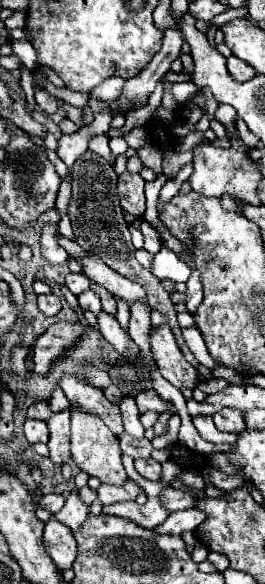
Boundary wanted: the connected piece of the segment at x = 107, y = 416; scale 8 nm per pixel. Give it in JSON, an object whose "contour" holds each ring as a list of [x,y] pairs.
{"contour":[[[65,376],[61,380],[61,388],[63,388],[65,396],[69,398],[71,408],[77,408],[77,410],[91,412],[91,414],[99,416],[115,436],[123,434],[119,408],[115,404],[111,404],[103,396],[101,390],[83,384],[83,380],[79,380],[77,376]]]}

